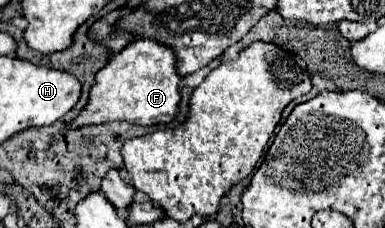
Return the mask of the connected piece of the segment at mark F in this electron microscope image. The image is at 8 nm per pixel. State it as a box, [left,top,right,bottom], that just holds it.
[75,37,181,127]

